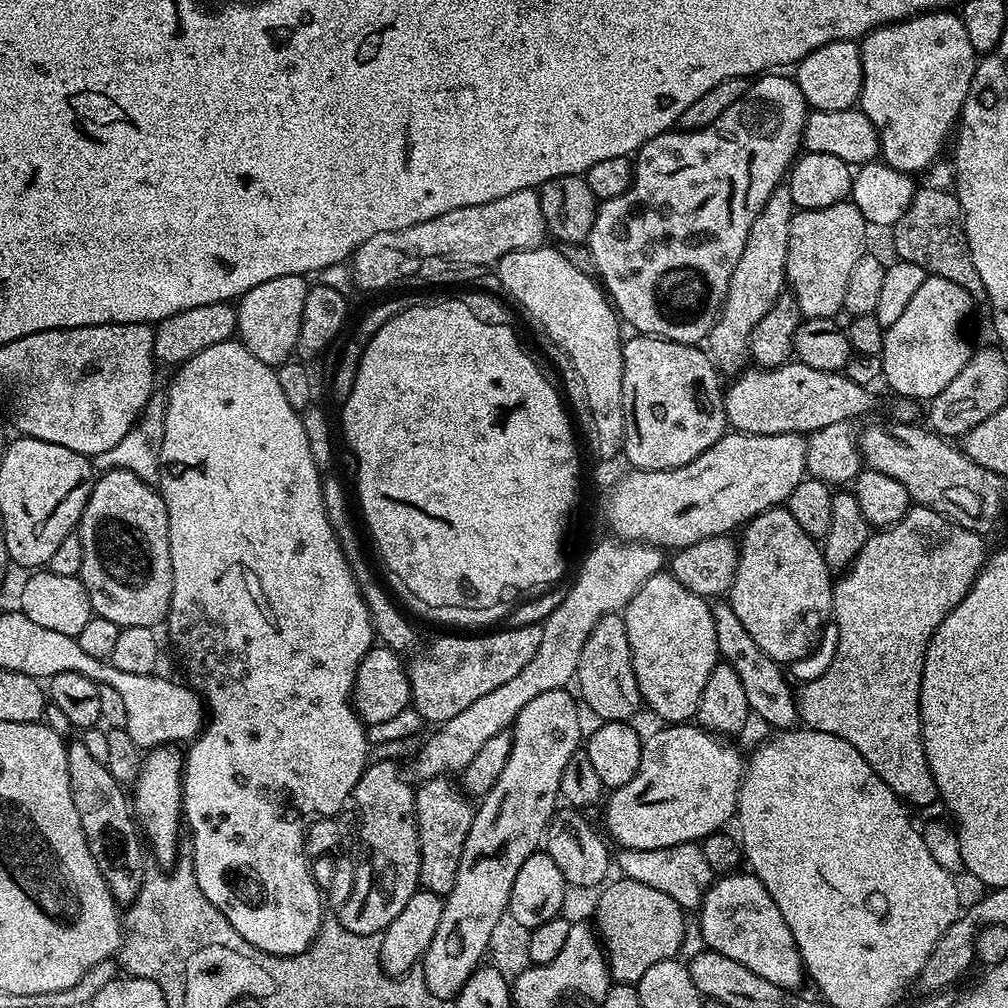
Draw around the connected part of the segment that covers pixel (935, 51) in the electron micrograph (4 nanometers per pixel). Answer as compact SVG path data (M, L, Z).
M952 10L922 12L908 20L899 20L896 24L881 24L863 37L859 45L862 90L858 107L876 127L883 163L896 172L917 174L923 168L930 167L939 158L944 143L947 140L949 143L966 102L970 82L976 73L978 54L974 46L970 46L963 19Z

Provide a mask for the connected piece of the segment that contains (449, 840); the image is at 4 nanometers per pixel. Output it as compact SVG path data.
M447 775L435 776L423 781L415 789L416 793L416 825L418 826L418 846L420 847L420 882L427 891L447 898L450 890L454 890L454 882L458 874L458 862L462 862L462 846L470 834L474 804L462 791L461 785Z

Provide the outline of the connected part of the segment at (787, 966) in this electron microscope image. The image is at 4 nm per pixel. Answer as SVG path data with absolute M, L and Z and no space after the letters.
M737 870L713 879L704 892L698 915L700 936L711 951L742 962L746 970L754 970L758 978L766 978L766 982L774 982L779 988L796 990L800 983L805 983L806 973L794 934L790 934L790 926L786 926L786 918L782 918L782 910L778 910L766 886L751 871Z

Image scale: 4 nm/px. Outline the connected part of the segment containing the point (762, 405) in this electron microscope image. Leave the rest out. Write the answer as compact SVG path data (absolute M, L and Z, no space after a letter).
M792 360L782 367L762 369L758 366L743 369L733 380L732 386L725 391L724 409L727 423L735 430L762 434L794 433L811 434L819 428L855 421L855 416L864 416L872 408L872 396L865 385L850 382L843 372L814 370L810 366Z

